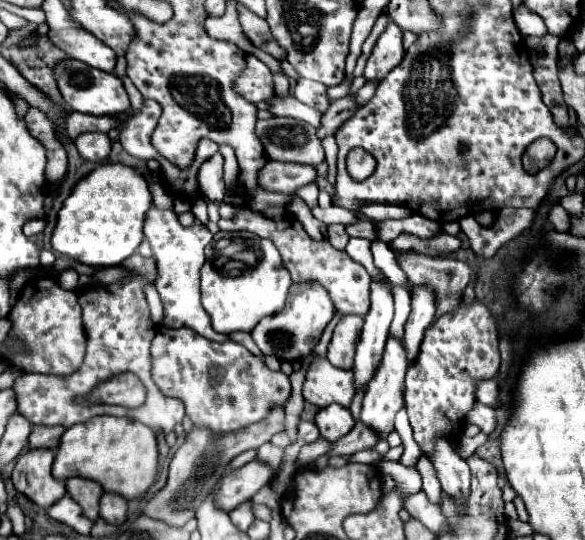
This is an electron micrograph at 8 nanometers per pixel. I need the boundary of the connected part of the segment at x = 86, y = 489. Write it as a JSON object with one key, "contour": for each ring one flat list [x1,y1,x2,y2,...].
{"contour":[[76,476,76,478,66,480,66,490,80,504,84,516,94,522,98,518,98,500,104,494,102,486,98,482,94,482,94,480]]}

